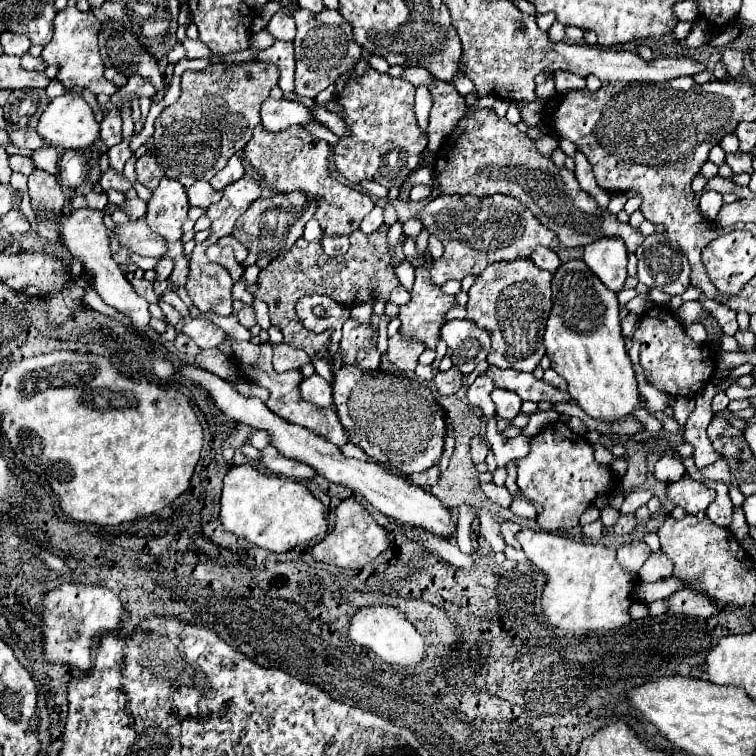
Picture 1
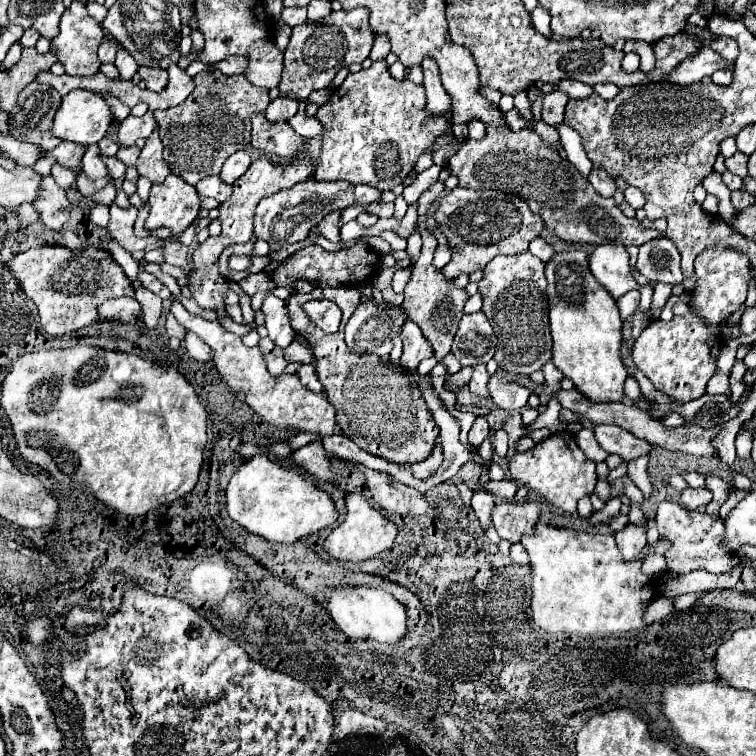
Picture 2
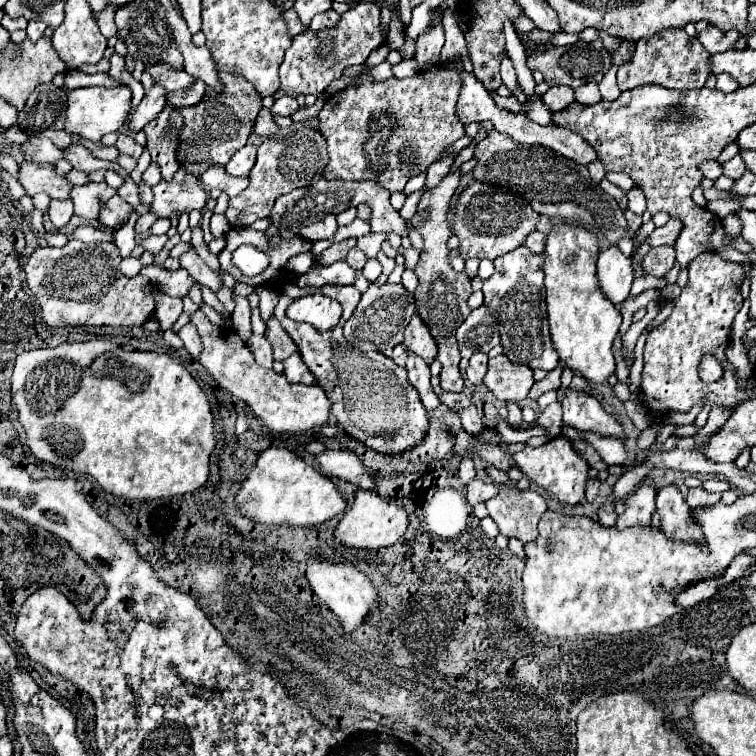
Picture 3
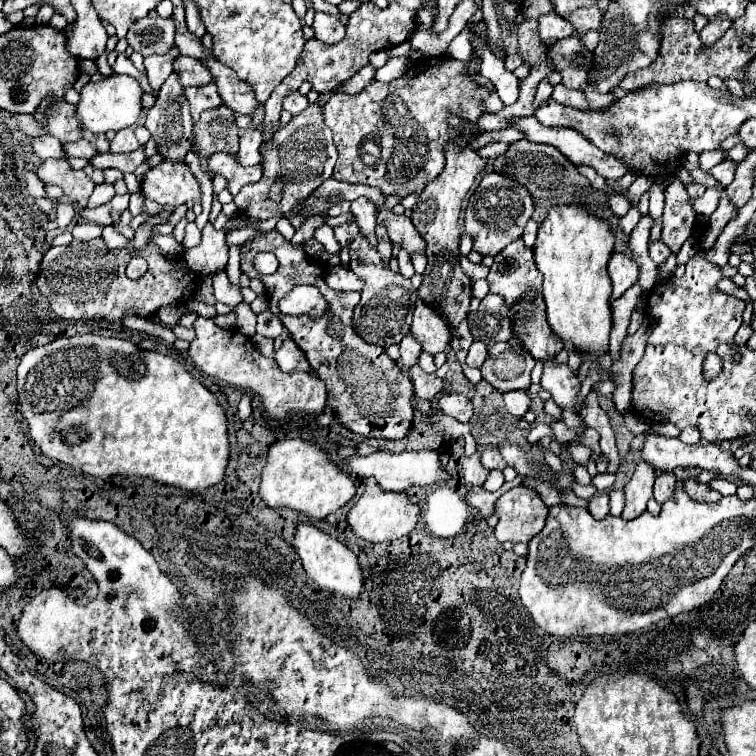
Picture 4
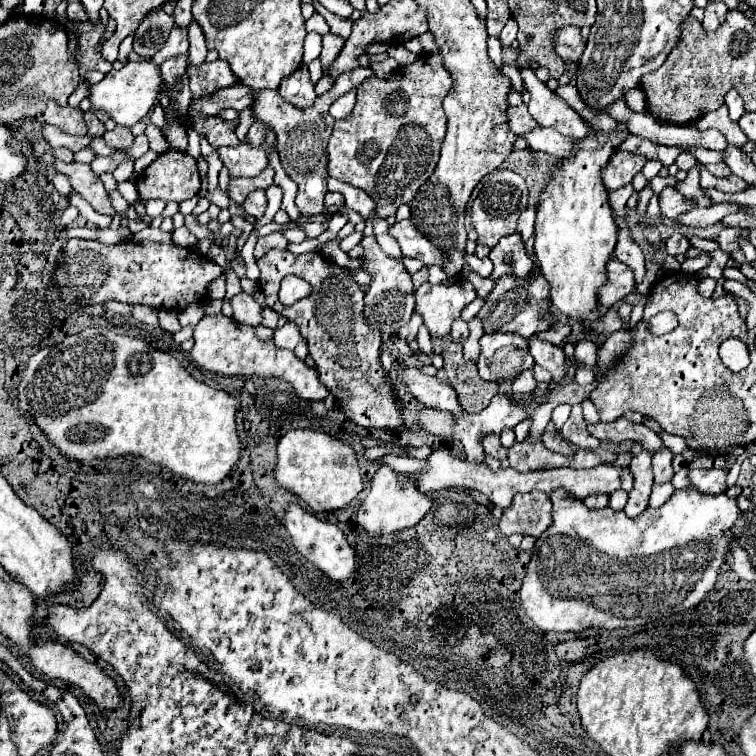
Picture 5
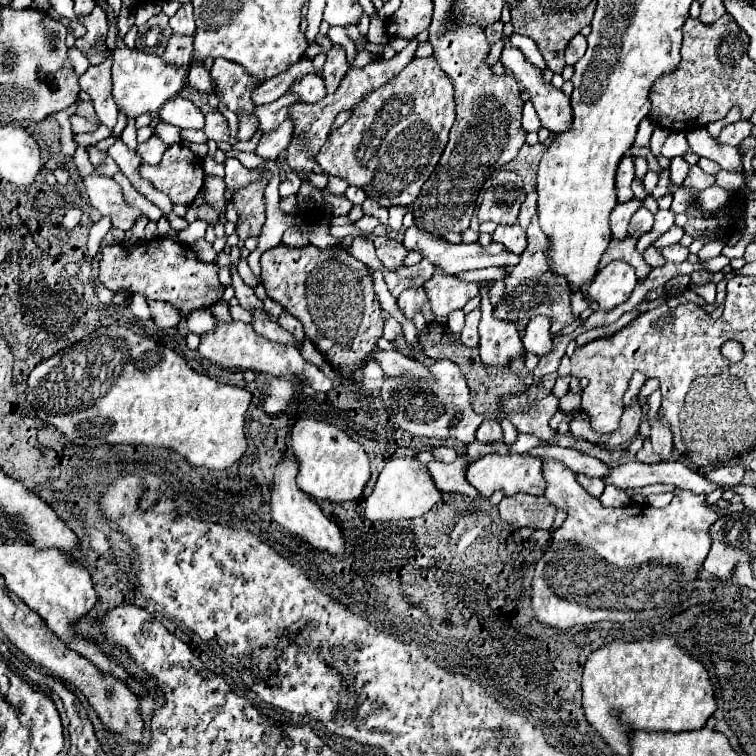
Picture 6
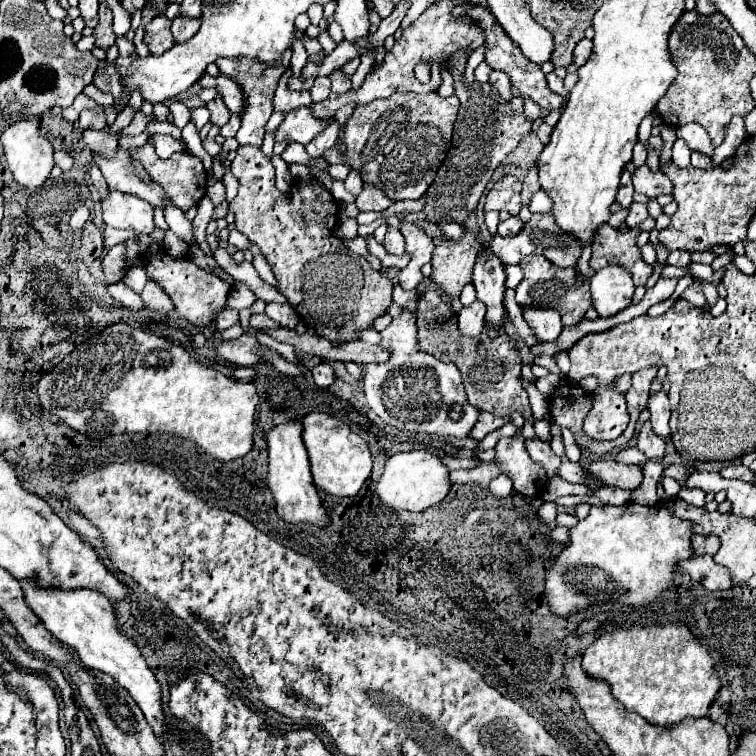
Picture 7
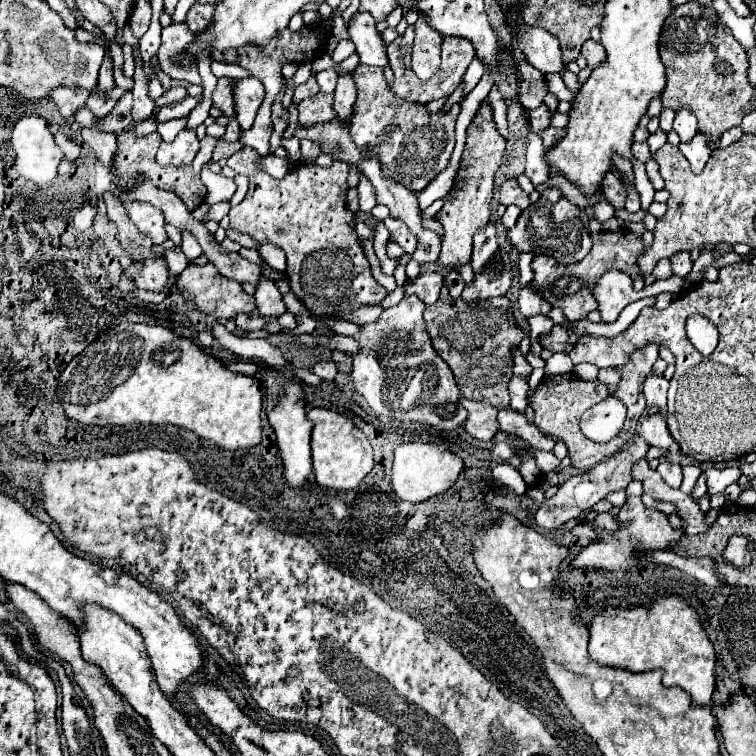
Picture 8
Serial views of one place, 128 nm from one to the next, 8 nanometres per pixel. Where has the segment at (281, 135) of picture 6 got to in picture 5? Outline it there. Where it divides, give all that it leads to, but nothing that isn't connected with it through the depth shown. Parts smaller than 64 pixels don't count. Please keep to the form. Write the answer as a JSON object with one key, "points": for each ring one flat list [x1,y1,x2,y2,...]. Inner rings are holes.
{"points":[[238,144,234,148,218,148,218,156,222,160,222,164,228,168,230,178,254,178,258,176,266,164,266,150,264,144,258,148,252,148,248,144]]}

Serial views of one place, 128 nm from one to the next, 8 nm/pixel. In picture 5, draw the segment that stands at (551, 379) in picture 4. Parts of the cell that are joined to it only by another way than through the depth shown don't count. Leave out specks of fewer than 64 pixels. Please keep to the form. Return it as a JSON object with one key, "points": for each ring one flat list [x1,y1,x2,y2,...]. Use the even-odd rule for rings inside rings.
{"points":[[532,340,530,342,530,354,536,360,538,366,548,370,552,374,550,384,562,386,566,382,566,354,560,346,554,346,544,340]]}

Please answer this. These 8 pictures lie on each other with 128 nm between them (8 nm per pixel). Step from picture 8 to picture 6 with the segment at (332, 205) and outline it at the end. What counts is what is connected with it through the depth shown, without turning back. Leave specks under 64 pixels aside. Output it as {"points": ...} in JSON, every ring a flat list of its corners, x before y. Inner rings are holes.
{"points":[[254,182,234,194,232,202,240,214,240,220,236,226,238,234,248,234,248,236,260,234,266,220,266,207,262,196,264,186,266,182],[282,244,262,254,260,266,260,282,268,298,302,322,306,338,344,380,354,378,366,366,384,326,366,264,340,248,320,250,312,244,290,248]]}

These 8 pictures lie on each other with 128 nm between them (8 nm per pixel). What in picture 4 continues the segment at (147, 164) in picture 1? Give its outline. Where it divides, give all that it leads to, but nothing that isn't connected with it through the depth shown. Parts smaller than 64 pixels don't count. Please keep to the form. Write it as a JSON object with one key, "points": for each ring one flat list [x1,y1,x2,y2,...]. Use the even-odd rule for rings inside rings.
{"points":[[172,72,170,78,164,82,164,86,160,88,158,96,156,96,156,104,148,110,146,114,146,128,150,130,156,146,158,146,158,154,162,154,164,160,170,162,182,162,186,152,192,148,192,116,190,116,190,108,188,108,188,100,182,94,182,86,176,78,176,74]]}

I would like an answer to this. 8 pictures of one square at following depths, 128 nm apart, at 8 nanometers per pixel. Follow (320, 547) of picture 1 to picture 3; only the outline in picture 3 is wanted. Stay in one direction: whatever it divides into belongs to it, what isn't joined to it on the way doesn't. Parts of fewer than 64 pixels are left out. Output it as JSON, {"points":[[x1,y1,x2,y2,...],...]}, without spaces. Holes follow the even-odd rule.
{"points":[[356,490,354,504,346,512,346,516,338,522,338,526,334,530,334,538,338,544,342,544,346,548,378,550,384,546,392,546,404,534,406,526,408,526,408,518,406,518,404,508,382,500,372,490]]}

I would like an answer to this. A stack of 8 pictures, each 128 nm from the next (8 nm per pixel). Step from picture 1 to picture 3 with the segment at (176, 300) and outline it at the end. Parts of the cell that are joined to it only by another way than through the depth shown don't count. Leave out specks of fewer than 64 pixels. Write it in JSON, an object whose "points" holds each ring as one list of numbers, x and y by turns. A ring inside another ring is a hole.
{"points":[[200,310,190,316,190,322,196,326,200,338,202,338,202,354,200,364,216,378,216,382,238,396,242,402,246,402,252,412,274,432,296,432,296,430,312,430,328,424,330,418,330,400,326,398,326,392,318,386,306,386,306,384,290,384,284,374,276,374,274,370,264,370,262,366,256,366,256,360,252,358,252,352,248,346,240,340,240,336,232,330,222,332,220,326,212,324]]}

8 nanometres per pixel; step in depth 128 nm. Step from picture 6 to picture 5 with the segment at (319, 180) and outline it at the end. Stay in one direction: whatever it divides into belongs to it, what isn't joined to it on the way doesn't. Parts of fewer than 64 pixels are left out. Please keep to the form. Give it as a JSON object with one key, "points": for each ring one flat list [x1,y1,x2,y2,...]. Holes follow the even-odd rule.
{"points":[[328,177,328,182,334,182,334,190,340,192,344,198,346,198,346,206,354,212,358,212,366,222,374,218,376,214,376,202,372,202,372,198,368,198,368,194,360,188,354,188,354,186,348,186,340,180,334,180,332,177]]}

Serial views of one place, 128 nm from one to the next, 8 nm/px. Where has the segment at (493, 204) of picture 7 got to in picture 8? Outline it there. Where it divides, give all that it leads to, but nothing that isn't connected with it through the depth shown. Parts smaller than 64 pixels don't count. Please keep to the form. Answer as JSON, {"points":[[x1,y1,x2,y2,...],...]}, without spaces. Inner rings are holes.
{"points":[[510,178,498,190,498,204,504,204,504,206,514,204,514,206,526,210,530,206,530,200,528,200,528,194,520,188,520,184,514,178]]}

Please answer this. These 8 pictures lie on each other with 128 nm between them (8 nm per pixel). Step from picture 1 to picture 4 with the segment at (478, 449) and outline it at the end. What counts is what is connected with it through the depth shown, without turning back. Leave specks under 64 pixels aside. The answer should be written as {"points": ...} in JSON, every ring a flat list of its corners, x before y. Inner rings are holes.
{"points":[[452,392,452,394,444,396,444,398,438,402,438,406,440,406,442,412,446,412,448,416,452,416,452,418,464,422,464,424,468,424,468,422,472,420,472,416,474,416,472,402,470,402,466,396,462,396,462,394,454,394,454,392]]}

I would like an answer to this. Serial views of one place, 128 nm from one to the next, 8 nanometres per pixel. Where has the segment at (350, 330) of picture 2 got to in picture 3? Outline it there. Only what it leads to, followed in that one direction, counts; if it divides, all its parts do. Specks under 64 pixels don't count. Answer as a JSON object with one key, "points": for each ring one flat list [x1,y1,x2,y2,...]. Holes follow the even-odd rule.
{"points":[[372,284,362,294,362,300,356,306,354,314,350,316,350,320,344,324,344,336,352,346,364,352,376,350,386,354,388,350,392,350,396,344,402,342,404,328,408,326,412,314,414,314,414,296,402,284,384,284,380,288]]}

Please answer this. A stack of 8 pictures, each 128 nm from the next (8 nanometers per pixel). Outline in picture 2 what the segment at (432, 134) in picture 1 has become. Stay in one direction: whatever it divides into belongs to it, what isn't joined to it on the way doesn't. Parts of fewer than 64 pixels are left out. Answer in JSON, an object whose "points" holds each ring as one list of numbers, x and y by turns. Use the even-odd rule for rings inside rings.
{"points":[[424,60,422,70,424,70,424,88,426,88,426,98,428,98,426,110,432,116,446,116,450,120,452,118,452,96,444,90,440,82,438,66,432,60]]}

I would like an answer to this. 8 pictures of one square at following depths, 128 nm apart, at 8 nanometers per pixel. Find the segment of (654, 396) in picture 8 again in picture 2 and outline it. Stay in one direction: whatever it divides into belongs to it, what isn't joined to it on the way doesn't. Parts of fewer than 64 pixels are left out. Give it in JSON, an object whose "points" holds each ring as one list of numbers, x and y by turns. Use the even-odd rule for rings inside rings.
{"points":[[664,500,658,506,656,526,660,536,672,542,672,546,664,554,668,560,670,572,688,572,692,568,702,568,708,572,730,572,734,568,736,556,722,544,722,536,724,536,722,518,712,518,710,514,700,514,696,510,688,512,678,502]]}

